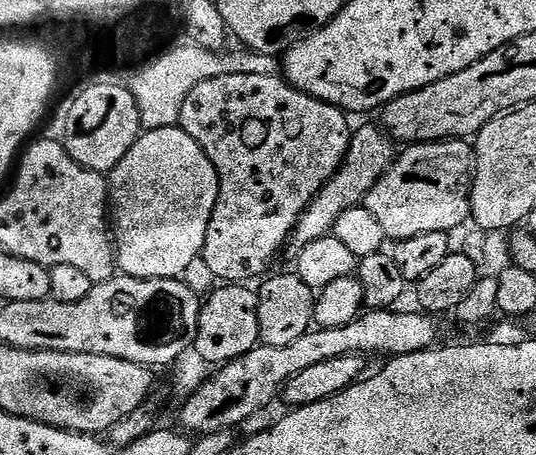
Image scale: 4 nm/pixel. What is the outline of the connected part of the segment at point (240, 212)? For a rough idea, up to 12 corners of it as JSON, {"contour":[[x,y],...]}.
{"contour":[[279,76],[197,84],[219,177],[202,265],[262,279],[345,160],[348,115]]}

